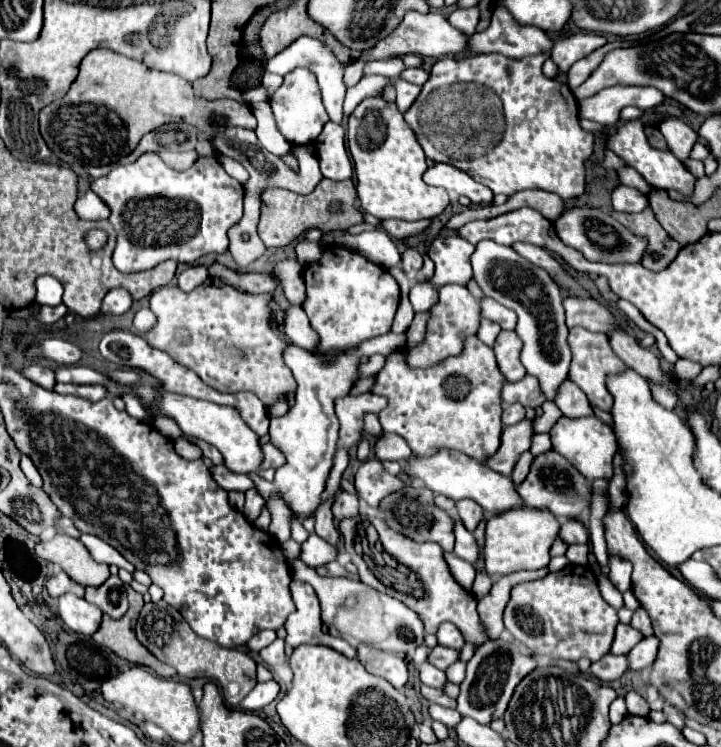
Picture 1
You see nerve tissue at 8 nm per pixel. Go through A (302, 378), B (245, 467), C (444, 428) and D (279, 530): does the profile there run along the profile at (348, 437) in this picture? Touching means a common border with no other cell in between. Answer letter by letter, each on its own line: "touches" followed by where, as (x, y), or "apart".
A: touches (337, 417)
B: apart
C: touches (384, 398)
D: apart

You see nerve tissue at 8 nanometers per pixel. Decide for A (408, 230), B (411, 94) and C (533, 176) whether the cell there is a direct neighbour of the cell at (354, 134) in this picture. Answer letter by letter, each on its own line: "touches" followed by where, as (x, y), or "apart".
A: touches (406, 220)
B: touches (398, 107)
C: touches (415, 135)

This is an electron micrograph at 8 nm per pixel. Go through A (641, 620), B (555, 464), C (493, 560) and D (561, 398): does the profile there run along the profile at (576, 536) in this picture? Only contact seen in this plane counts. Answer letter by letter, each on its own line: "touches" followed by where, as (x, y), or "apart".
A: apart
B: touches (571, 517)
C: touches (559, 528)
D: apart

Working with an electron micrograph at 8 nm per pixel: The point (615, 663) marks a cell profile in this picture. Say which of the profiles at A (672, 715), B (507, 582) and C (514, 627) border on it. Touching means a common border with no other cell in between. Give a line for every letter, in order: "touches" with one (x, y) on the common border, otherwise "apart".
A: apart
B: apart
C: touches (601, 657)

